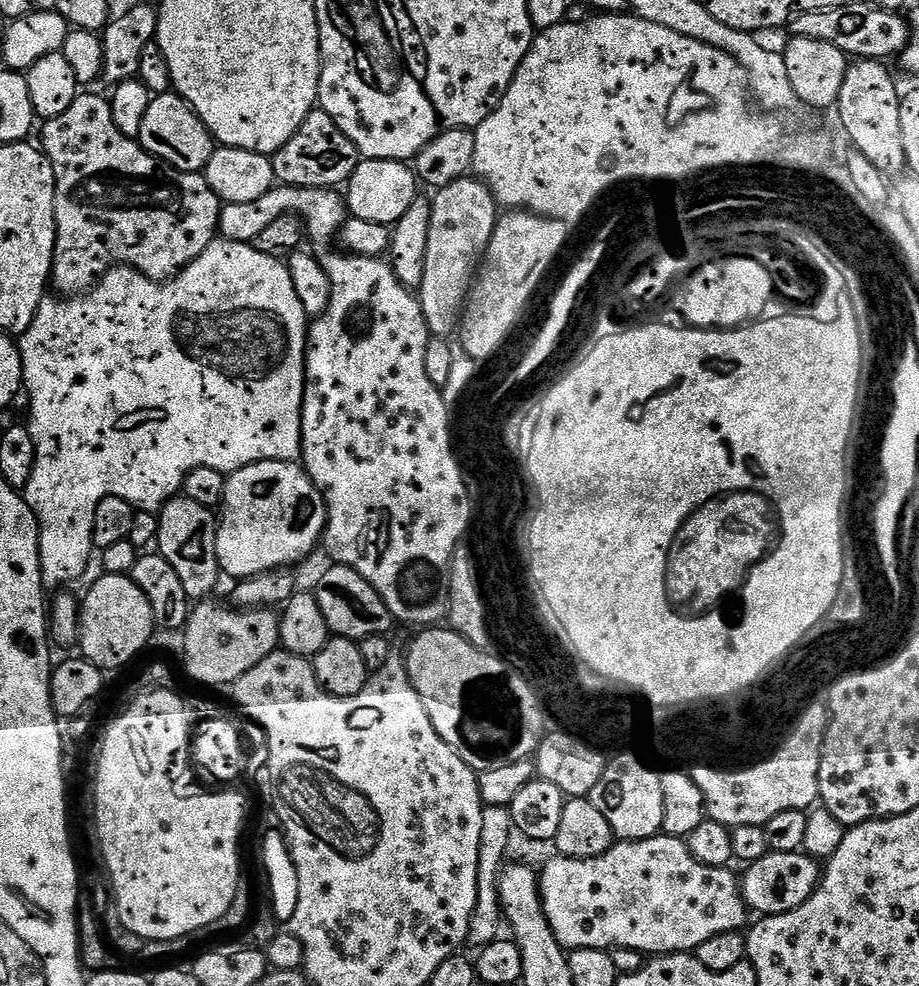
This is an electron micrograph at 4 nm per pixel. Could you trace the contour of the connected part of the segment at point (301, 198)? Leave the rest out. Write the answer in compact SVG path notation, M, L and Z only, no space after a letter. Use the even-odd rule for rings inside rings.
M274 186L254 202L224 204L220 210L219 235L225 240L251 242L279 216L299 216L304 221L307 239L316 244L328 244L337 239L346 219L346 200L339 191L330 188L290 188Z

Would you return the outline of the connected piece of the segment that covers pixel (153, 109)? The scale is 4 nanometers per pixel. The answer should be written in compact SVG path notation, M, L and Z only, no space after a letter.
M175 91L153 95L150 106L146 106L146 118L142 118L142 130L138 137L140 144L151 156L174 166L183 172L203 173L204 167L210 162L214 151L214 137L206 125L200 120L199 114L183 100Z

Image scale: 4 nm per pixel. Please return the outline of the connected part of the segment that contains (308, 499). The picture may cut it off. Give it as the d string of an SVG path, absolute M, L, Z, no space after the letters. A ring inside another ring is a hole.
M263 460L239 468L227 477L227 481L216 529L216 557L220 563L220 571L225 577L247 578L263 572L284 570L289 566L296 566L292 564L298 563L299 560L306 559L315 550L316 544L318 548L328 527L328 507L324 504L324 495L316 489L299 463Z

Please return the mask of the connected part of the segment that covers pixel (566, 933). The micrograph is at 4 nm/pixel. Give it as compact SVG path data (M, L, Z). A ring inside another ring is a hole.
M661 834L651 836L648 840L616 842L613 843L610 850L606 850L606 854L598 854L598 858L579 860L578 858L570 858L559 854L553 855L553 857L553 860L544 869L541 867L538 872L540 897L542 898L546 918L554 930L554 938L558 938L558 942L565 950L575 950L577 948L602 948L605 950L629 948L652 956L666 956L669 952L691 953L698 946L702 946L702 942L706 942L706 938L714 938L714 934L739 932L745 927L744 923L746 923L745 925L749 923L750 909L744 903L743 894L740 893L741 877L737 873L735 876L731 867L702 866L702 862L698 862L698 858L694 858L694 854L690 854L687 843L681 837Z

